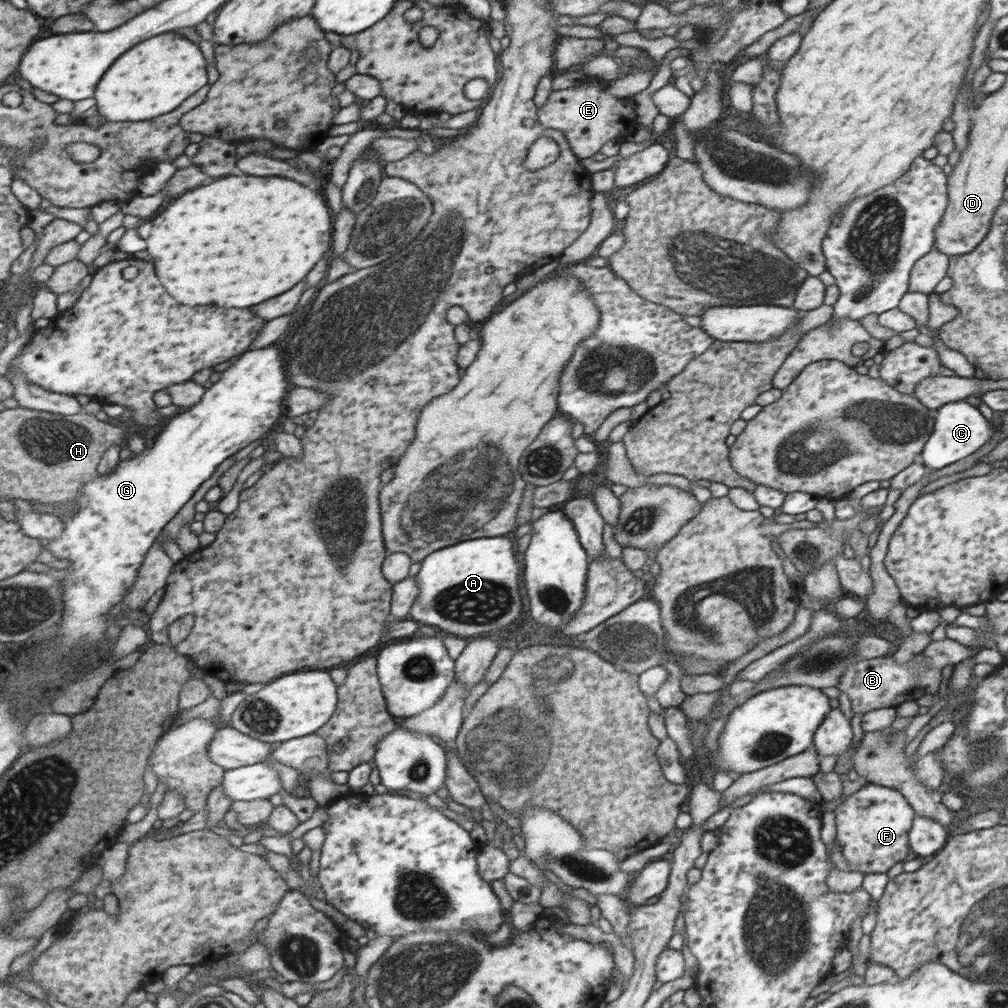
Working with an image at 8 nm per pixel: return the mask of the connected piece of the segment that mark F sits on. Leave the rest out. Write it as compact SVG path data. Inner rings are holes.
M867 783L841 801L833 810L836 826L834 840L840 846L847 871L863 875L885 873L895 862L907 856L907 830L912 826L915 812L900 791Z

